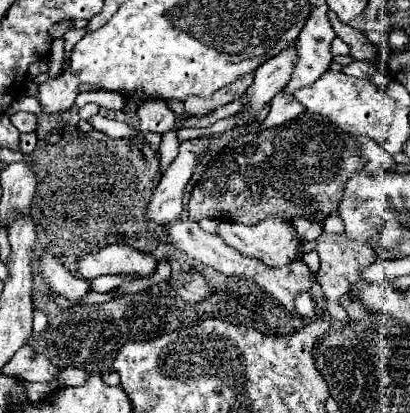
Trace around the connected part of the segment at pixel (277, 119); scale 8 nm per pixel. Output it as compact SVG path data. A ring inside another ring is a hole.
M280 90L272 102L270 102L270 114L268 118L262 122L264 128L274 128L278 124L284 124L288 120L294 120L296 116L300 116L304 112L304 106L292 96L286 94L284 90Z

